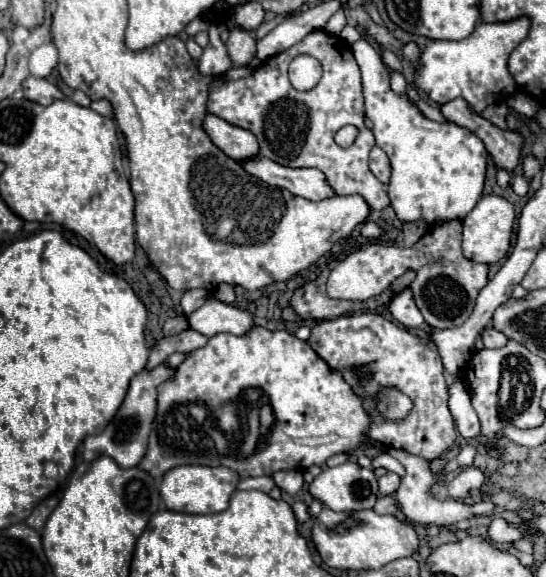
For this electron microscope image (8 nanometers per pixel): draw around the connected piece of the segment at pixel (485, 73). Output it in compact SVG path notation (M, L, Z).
M528 17L508 23L478 23L474 33L462 41L430 41L420 51L420 67L416 69L414 85L436 105L462 97L474 113L482 113L488 105L492 105L488 101L494 101L496 97L504 95L506 101L518 89L516 81L508 73L508 57L512 49L526 39L528 27Z

